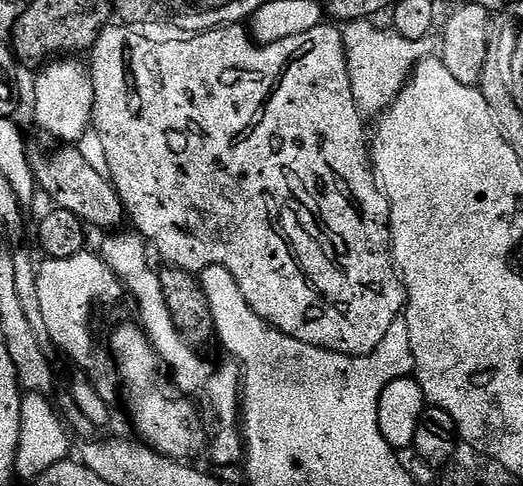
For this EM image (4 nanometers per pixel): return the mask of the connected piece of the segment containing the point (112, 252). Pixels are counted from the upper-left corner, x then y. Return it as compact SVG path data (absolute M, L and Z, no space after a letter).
M114 231L109 235L103 236L106 237L102 241L102 249L100 248L100 256L103 263L118 276L118 280L124 286L127 294L134 293L139 307L142 308L142 318L140 318L140 321L145 328L146 336L149 337L150 344L153 345L154 352L158 354L159 362L163 365L163 368L165 370L167 368L170 371L175 385L180 389L178 391L184 395L187 395L186 393L194 393L194 397L200 403L201 407L206 412L211 413L217 423L224 429L224 433L214 434L210 441L208 451L213 463L220 467L232 467L236 464L239 466L245 458L244 442L238 424L240 419L241 368L235 362L228 361L228 364L220 365L214 371L208 362L198 361L195 348L187 344L183 339L182 333L175 326L172 315L168 312L168 305L164 300L164 291L160 291L160 279L158 278L155 266L150 266L150 261L146 258L146 249L148 250L147 242L137 232L118 232L122 231Z

